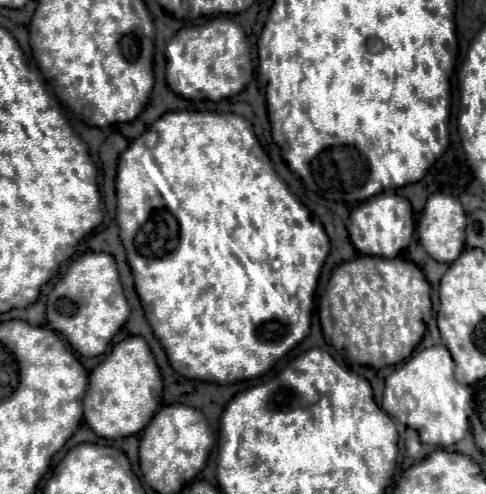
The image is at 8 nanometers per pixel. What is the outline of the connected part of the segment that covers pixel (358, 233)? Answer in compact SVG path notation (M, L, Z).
M378 194L372 200L368 200L352 210L348 234L350 234L354 248L360 254L396 258L396 256L400 256L402 250L408 248L412 234L414 234L412 206L406 198L400 198L396 194Z

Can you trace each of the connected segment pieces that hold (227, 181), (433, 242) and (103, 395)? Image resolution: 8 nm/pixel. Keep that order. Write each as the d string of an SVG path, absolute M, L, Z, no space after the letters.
M168 112L136 138L118 162L116 222L136 292L170 364L178 374L194 380L230 384L256 378L290 352L310 330L314 290L330 250L322 222L288 190L250 126L238 114Z
M432 194L418 222L418 236L424 250L438 262L452 264L464 250L466 212L460 200L446 194Z
M130 336L118 342L112 352L90 374L90 386L84 396L84 420L104 438L124 438L138 434L154 416L162 398L162 376L154 354L142 336Z

